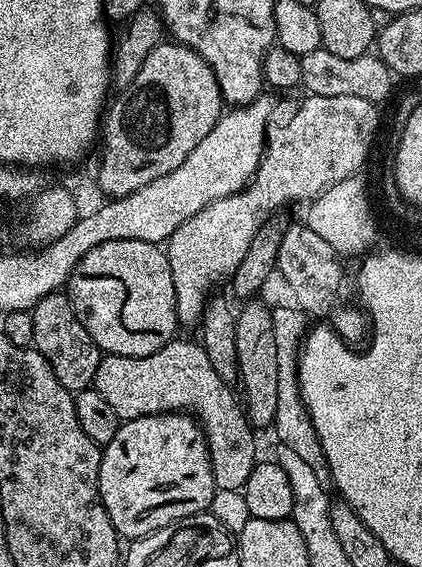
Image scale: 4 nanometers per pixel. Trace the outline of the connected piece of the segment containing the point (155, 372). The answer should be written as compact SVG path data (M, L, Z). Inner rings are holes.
M173 338L167 345L163 345L147 357L102 354L99 369L95 369L92 390L107 397L111 409L115 409L115 413L122 421L158 413L191 413L201 424L201 432L204 433L209 446L209 472L213 478L214 488L241 491L247 485L247 477L251 477L251 469L259 462L257 443L253 440L255 428L245 416L244 406L239 402L234 388L225 383L211 365L202 344L181 338Z

